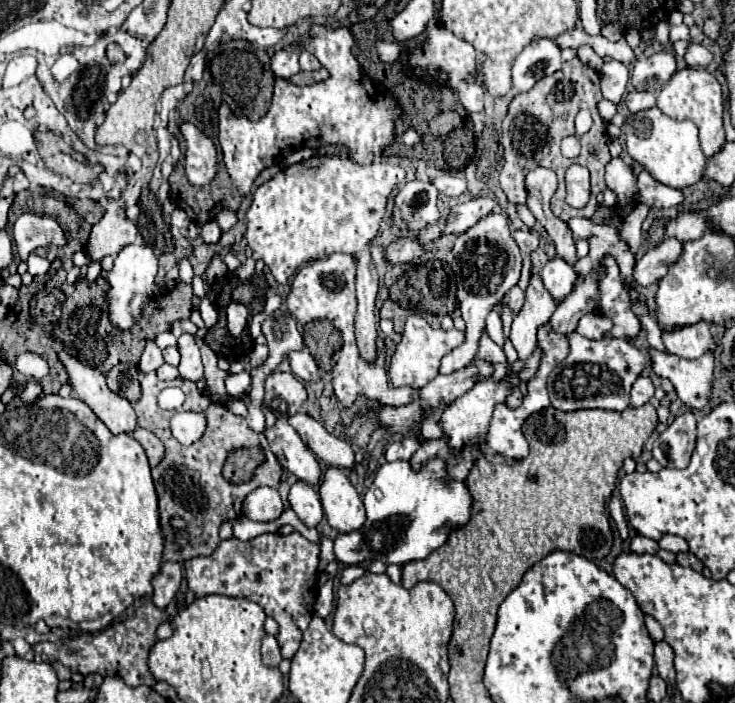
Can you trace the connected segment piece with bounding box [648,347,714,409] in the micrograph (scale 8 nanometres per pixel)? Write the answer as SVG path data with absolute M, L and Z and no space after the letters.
M650 347L650 359L652 359L652 371L658 377L666 377L674 383L678 397L696 409L702 409L708 403L708 395L712 391L712 383L714 383L714 353L704 353L702 357L694 359L694 361L686 361L684 357L674 357L674 353L666 353L666 351L658 351L654 347Z

